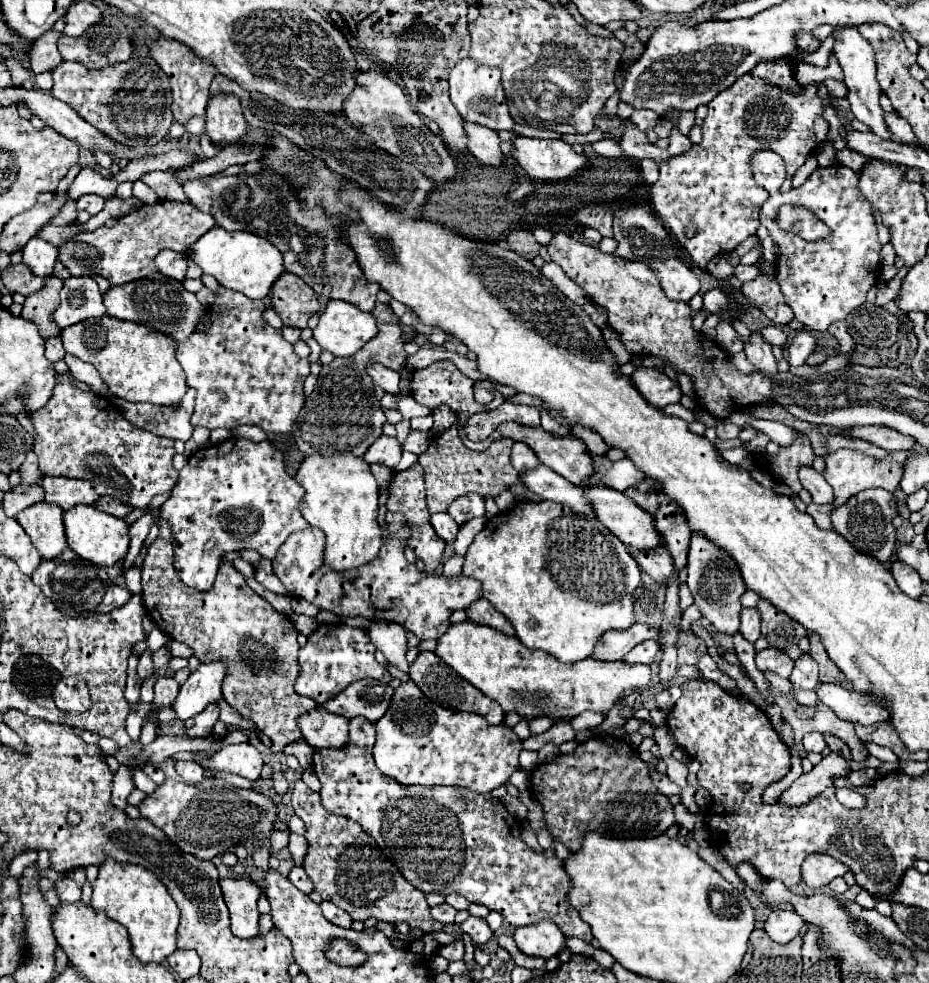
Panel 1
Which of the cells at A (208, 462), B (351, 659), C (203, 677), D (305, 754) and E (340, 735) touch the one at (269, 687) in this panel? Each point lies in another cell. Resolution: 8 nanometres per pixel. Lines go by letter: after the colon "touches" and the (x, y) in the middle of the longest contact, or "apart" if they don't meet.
A: touches (173, 561)
B: touches (296, 678)
C: touches (223, 677)
D: touches (290, 743)
E: touches (299, 717)

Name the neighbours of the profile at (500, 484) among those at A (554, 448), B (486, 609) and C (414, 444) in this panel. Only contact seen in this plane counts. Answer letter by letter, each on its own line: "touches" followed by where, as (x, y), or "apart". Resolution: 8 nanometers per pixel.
A: touches (492, 442)
B: apart
C: touches (426, 448)

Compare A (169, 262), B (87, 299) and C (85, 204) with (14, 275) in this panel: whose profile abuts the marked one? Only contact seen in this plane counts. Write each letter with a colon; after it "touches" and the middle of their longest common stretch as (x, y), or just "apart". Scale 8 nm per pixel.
A: apart
B: apart
C: apart

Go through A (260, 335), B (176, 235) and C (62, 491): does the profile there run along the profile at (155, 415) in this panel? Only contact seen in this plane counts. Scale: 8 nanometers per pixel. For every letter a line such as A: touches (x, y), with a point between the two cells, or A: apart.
A: touches (194, 405)
B: apart
C: apart

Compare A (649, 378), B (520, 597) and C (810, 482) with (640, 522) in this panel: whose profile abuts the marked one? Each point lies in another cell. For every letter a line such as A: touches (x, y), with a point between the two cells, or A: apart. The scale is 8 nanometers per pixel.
A: apart
B: touches (611, 531)
C: apart

